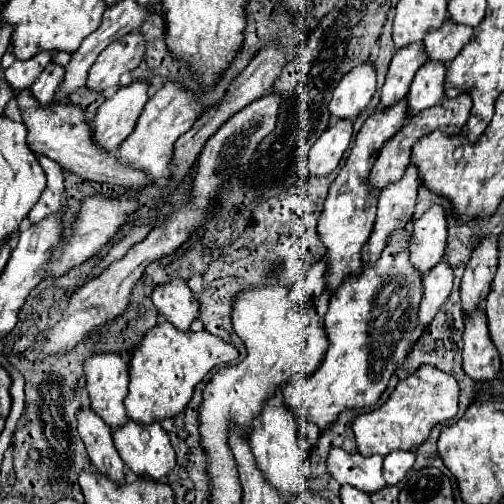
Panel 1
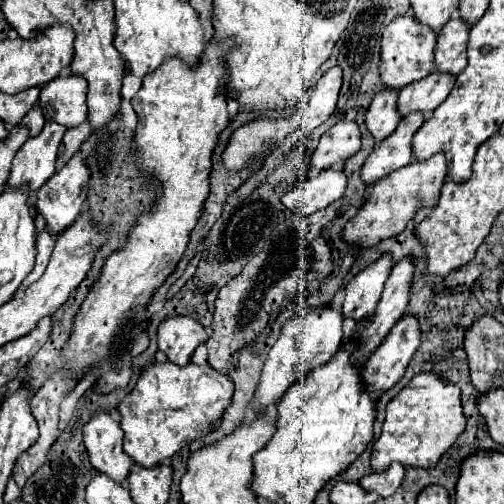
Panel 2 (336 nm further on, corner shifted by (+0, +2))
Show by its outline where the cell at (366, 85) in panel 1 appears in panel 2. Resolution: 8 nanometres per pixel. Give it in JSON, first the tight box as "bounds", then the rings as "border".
{"bounds":[310,119,360,171],"border":[[[342,119],[322,135],[318,149],[312,153],[310,171],[324,171],[334,165],[340,165],[358,151],[360,151],[360,129],[354,121]]]}

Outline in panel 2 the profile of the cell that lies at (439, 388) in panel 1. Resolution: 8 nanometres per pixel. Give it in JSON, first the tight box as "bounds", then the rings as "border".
{"bounds":[372,373,466,471],"border":[[[434,373],[414,375],[412,381],[386,405],[386,419],[382,423],[382,435],[372,447],[372,471],[386,471],[390,463],[398,461],[404,467],[436,467],[440,457],[456,443],[460,433],[466,427],[466,417],[460,405],[460,389],[446,379],[440,379]]]}

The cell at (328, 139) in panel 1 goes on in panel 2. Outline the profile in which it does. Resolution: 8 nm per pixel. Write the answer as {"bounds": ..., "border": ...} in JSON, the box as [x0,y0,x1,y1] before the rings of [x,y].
{"bounds":[282,169,346,215],"border":[[[326,169],[318,173],[314,179],[298,181],[282,197],[282,203],[294,215],[312,215],[340,199],[344,195],[344,189],[346,189],[344,171]]]}

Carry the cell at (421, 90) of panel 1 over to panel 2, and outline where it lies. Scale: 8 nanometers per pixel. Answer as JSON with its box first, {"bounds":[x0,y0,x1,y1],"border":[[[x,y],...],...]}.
{"bounds":[360,113,424,185],"border":[[[410,113],[408,117],[402,117],[396,131],[390,137],[386,137],[384,143],[374,147],[374,151],[370,153],[360,171],[360,177],[366,185],[374,185],[374,181],[380,181],[378,177],[386,177],[388,173],[412,161],[410,141],[422,123],[424,123],[422,113]]]}

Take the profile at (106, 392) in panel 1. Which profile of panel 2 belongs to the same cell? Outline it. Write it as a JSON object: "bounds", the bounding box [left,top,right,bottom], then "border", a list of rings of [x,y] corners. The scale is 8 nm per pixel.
{"bounds":[84,411,134,483],"border":[[[100,411],[84,425],[84,447],[88,451],[90,465],[108,475],[116,483],[124,483],[134,465],[122,451],[122,429],[108,413]]]}

